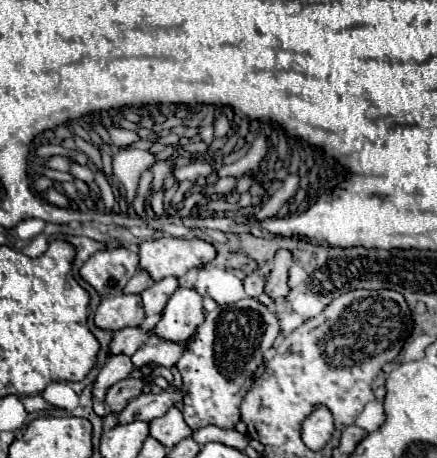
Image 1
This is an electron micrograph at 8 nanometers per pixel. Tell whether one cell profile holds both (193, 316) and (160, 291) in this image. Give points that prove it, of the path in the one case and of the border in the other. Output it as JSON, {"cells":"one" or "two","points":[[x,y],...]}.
{"cells":"two","points":[[161,314],[163,313],[163,310],[165,309],[165,306],[167,305],[169,298],[177,291],[177,288],[180,285]]}

